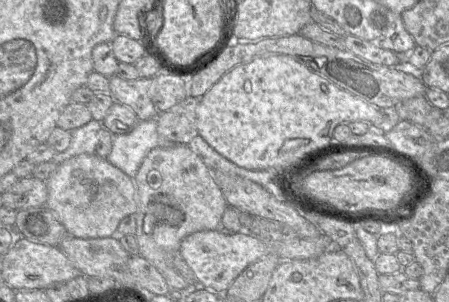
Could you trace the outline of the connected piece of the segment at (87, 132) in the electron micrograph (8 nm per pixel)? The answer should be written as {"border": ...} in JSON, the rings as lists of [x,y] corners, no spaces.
{"border":[[[92,119],[84,126],[71,130],[69,147],[61,153],[56,153],[52,161],[60,165],[64,161],[81,154],[94,154],[98,143],[98,133],[102,127],[102,122]]]}

